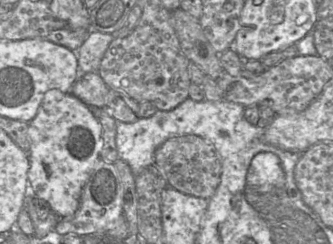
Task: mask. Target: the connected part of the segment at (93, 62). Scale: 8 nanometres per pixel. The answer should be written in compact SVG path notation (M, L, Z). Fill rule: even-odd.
M89 31L86 40L76 51L81 74L98 72L102 58L113 40L111 33Z

